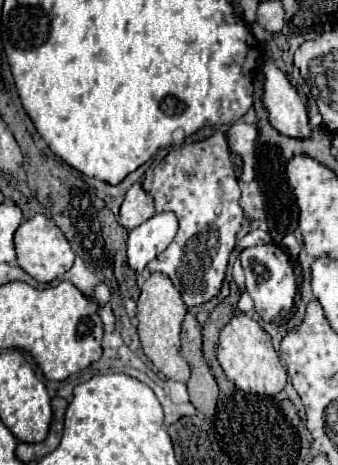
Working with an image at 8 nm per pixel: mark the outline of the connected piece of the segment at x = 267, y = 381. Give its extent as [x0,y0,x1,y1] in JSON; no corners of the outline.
[218,314,288,396]

